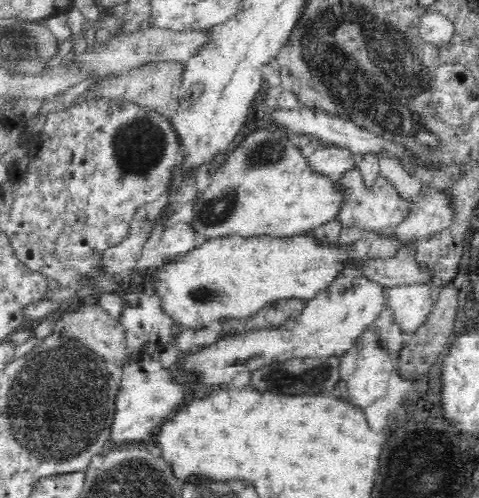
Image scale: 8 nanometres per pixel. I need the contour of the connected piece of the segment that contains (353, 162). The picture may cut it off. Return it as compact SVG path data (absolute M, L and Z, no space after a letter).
M321 143L315 151L308 151L308 161L314 171L320 174L338 177L344 172L350 172L352 168L358 167L360 156L348 147L328 146Z

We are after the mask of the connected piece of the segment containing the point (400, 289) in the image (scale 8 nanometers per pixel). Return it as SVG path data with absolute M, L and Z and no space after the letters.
M405 284L386 287L385 308L390 308L402 333L415 334L428 322L437 300L436 288L431 284Z

